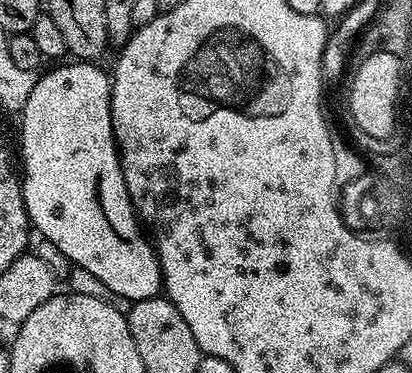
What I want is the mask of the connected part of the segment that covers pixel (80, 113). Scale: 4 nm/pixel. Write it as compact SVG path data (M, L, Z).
M68 60L53 66L56 66L53 70L45 69L39 75L19 115L20 158L24 161L22 189L28 221L35 233L37 230L58 253L65 254L90 277L97 278L110 293L128 298L129 303L157 297L162 290L160 261L156 258L149 235L142 229L126 188L120 151L116 149L116 137L112 131L112 83L109 75L103 74L96 64L88 60Z

